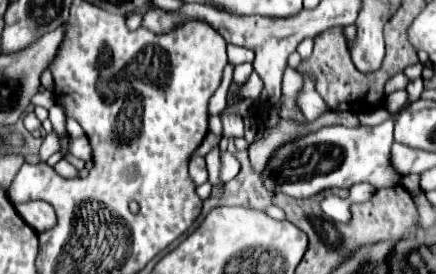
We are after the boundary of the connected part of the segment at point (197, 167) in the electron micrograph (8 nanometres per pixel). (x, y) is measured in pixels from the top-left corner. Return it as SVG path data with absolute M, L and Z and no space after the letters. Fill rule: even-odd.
M192 156L192 160L190 160L190 178L194 180L196 186L200 186L200 184L204 184L208 180L206 164L204 164L202 156Z

